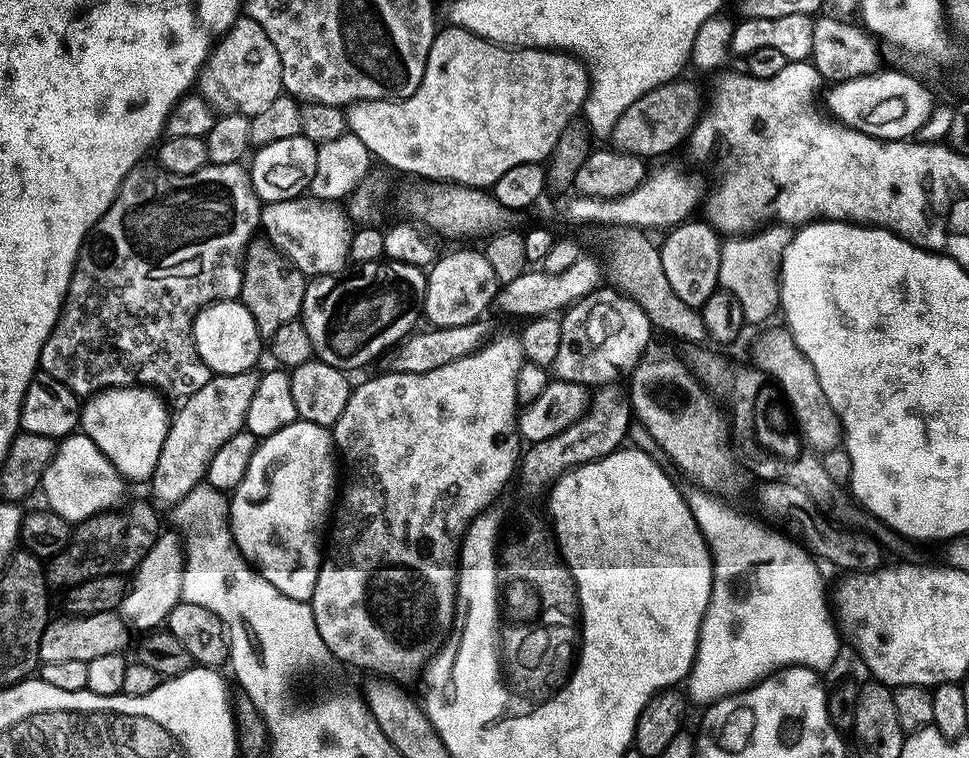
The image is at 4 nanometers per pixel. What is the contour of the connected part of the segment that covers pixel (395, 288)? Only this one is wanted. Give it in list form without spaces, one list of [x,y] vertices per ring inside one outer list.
[[[387,258],[357,264],[352,270],[353,272],[345,271],[337,276],[309,279],[308,289],[300,307],[300,316],[306,326],[306,334],[310,334],[313,353],[322,362],[341,370],[364,368],[371,360],[379,361],[385,353],[409,335],[419,325],[416,323],[421,323],[424,295],[428,285],[425,269]]]

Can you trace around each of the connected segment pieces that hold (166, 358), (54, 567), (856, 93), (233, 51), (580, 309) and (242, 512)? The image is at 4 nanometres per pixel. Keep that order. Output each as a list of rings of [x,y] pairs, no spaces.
[[[213,164],[198,170],[194,174],[174,174],[159,166],[144,168],[137,166],[120,185],[114,202],[102,214],[99,222],[92,227],[84,243],[70,278],[68,293],[64,296],[64,304],[60,307],[60,316],[54,322],[46,342],[42,346],[42,354],[38,365],[40,372],[50,374],[50,378],[58,378],[62,386],[66,386],[75,396],[91,398],[99,392],[112,388],[129,388],[147,386],[157,393],[168,396],[185,398],[201,390],[206,382],[214,375],[202,362],[192,341],[192,318],[200,309],[217,300],[234,300],[239,297],[244,281],[244,259],[249,244],[253,243],[255,232],[260,228],[260,209],[262,201],[252,189],[252,178],[247,167],[240,164]]]
[[[151,503],[130,504],[123,510],[99,512],[75,525],[67,546],[47,561],[49,585],[56,587],[57,584],[57,589],[63,590],[99,576],[135,572],[142,558],[146,558],[156,539],[162,535],[162,527],[160,528],[160,520],[156,517],[157,509]]]
[[[869,71],[862,78],[832,84],[828,92],[828,108],[845,128],[853,128],[879,140],[906,140],[915,137],[934,107],[929,85],[915,75],[904,72]]]
[[[244,14],[232,25],[232,29],[226,35],[220,37],[216,42],[208,61],[200,70],[198,77],[198,92],[206,98],[206,102],[213,110],[220,114],[242,114],[249,118],[262,114],[262,110],[270,107],[270,102],[274,102],[284,92],[282,82],[282,62],[278,58],[278,50],[274,50],[274,42],[266,38],[266,30],[258,26],[252,17]]]
[[[601,286],[584,299],[577,300],[563,313],[560,325],[562,326],[562,343],[558,345],[558,358],[554,358],[551,371],[555,379],[585,386],[614,384],[621,379],[619,376],[623,372],[624,375],[631,373],[637,361],[649,349],[648,343],[654,335],[650,318],[646,318],[642,306],[612,286]]]
[[[297,418],[290,426],[282,426],[282,430],[263,437],[257,443],[254,454],[250,458],[250,466],[246,466],[246,474],[242,478],[242,482],[238,482],[238,486],[231,493],[228,505],[228,522],[232,525],[232,536],[236,540],[240,555],[248,561],[251,567],[260,573],[262,578],[266,578],[266,582],[270,582],[270,586],[274,586],[282,594],[286,594],[295,600],[311,601],[314,594],[314,582],[318,582],[318,570],[320,569],[320,561],[322,559],[322,537],[325,535],[326,525],[329,523],[330,513],[333,511],[334,501],[337,499],[337,496],[338,456],[334,451],[332,433],[325,425],[306,422]]]

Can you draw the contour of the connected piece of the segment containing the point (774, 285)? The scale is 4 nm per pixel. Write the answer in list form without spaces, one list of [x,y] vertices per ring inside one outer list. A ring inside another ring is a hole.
[[[782,223],[750,237],[732,236],[721,243],[719,258],[719,285],[734,294],[742,304],[747,323],[760,324],[779,309],[780,291],[778,271],[782,254],[790,244],[793,231]]]

